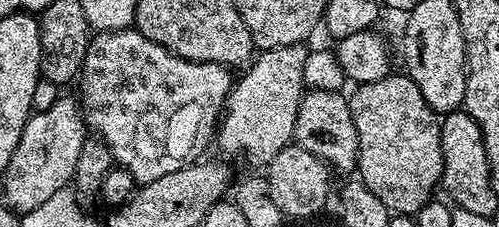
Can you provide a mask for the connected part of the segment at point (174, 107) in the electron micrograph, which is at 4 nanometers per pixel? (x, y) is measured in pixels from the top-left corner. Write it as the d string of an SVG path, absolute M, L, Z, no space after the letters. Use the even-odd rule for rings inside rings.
M134 26L116 31L95 31L87 46L77 88L83 122L111 150L112 160L133 173L136 184L152 183L157 177L177 173L177 169L196 162L207 146L214 144L227 105L233 75L222 63L198 63L176 55L167 47L149 41Z

